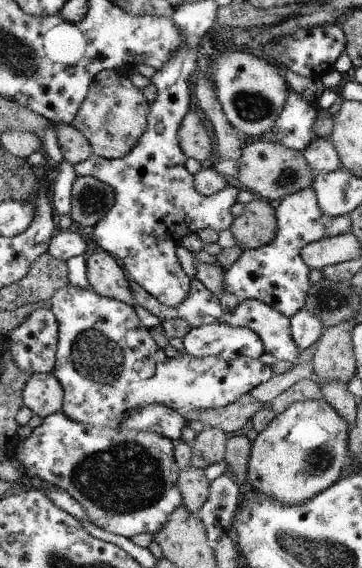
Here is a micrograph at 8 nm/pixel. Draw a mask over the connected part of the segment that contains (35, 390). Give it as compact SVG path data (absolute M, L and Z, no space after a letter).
M35 373L25 389L25 404L42 419L60 412L64 405L64 388L53 373Z

